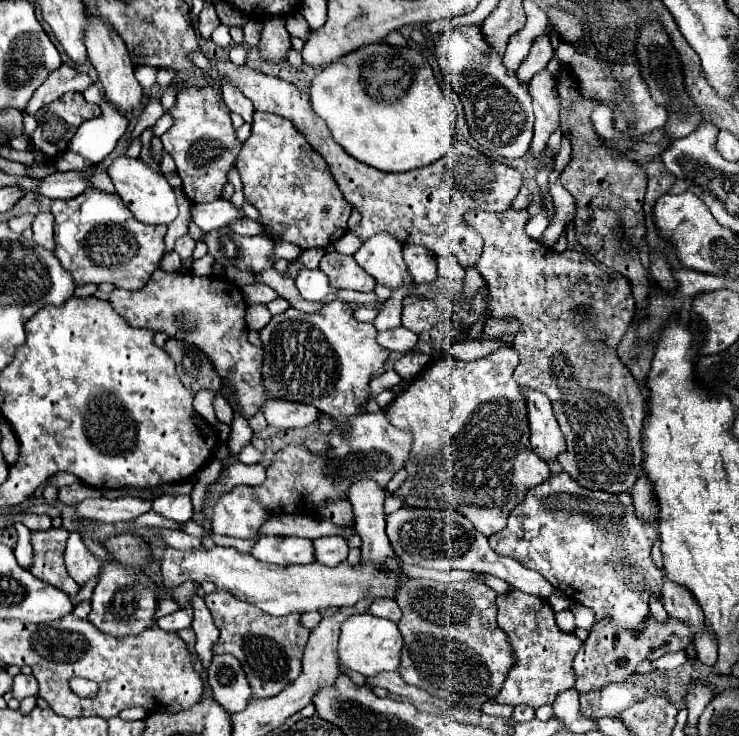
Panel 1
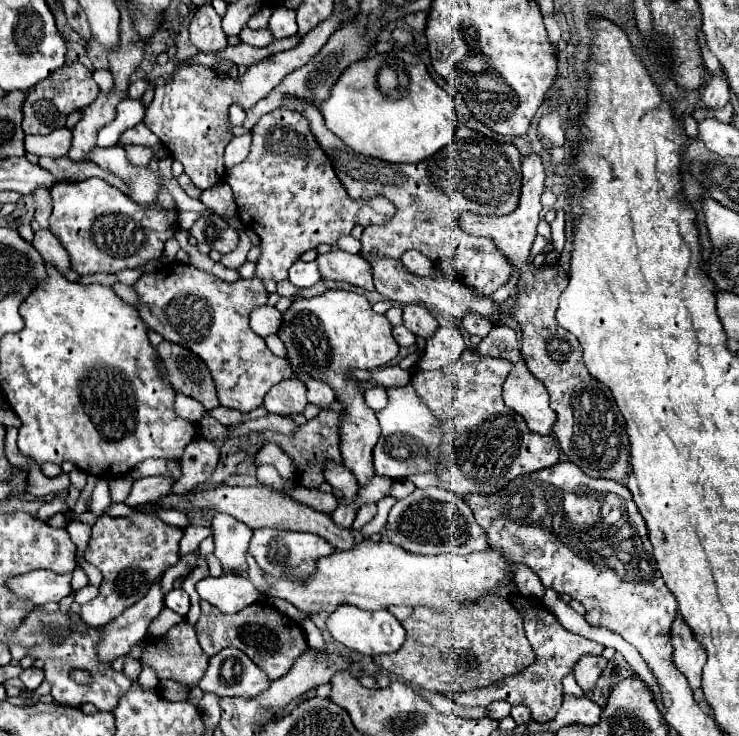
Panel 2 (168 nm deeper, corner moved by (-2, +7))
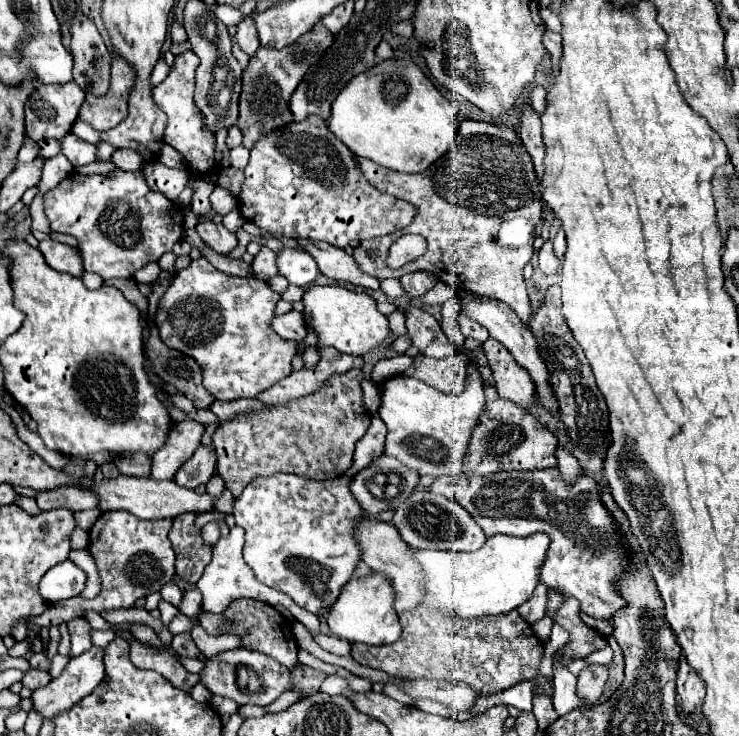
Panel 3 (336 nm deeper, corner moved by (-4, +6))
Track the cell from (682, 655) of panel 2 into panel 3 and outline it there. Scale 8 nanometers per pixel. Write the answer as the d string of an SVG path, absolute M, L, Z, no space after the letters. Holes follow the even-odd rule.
M680 656L680 666L678 666L678 682L676 682L676 692L680 696L680 708L682 712L692 712L696 706L702 704L704 700L704 682L698 676L696 670L690 668L684 656Z

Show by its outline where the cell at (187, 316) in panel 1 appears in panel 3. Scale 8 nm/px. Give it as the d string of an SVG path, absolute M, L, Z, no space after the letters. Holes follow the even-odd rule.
M198 258L176 274L158 304L158 314L162 316L156 316L154 322L168 348L180 350L200 364L204 388L216 400L256 398L292 372L290 362L296 356L298 344L278 338L270 328L278 300L280 294L268 282L254 276L228 276L208 260Z

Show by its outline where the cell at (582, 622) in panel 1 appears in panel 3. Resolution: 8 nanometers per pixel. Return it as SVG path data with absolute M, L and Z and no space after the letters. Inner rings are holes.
M416 490L394 514L396 528L400 530L400 536L406 544L410 544L416 550L460 550L460 552L472 552L478 550L486 534L482 528L472 520L472 516L454 500L448 500L446 496L438 496L434 492L420 492Z

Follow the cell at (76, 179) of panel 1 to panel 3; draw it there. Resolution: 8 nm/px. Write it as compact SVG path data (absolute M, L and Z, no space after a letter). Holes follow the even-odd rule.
M26 136L26 138L24 138L23 145L20 148L20 154L18 154L18 162L20 162L20 164L24 164L24 162L30 162L30 160L34 160L38 154L38 144Z

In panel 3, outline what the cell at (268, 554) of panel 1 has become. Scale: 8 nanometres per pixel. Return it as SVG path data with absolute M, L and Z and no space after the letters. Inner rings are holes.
M278 472L268 478L252 480L234 504L236 524L246 530L244 560L254 570L256 578L270 586L286 592L298 606L312 614L330 612L334 600L338 600L342 586L352 578L356 564L362 558L358 540L354 540L354 524L366 518L358 500L350 492L352 478L338 476L338 480L306 480L304 476Z

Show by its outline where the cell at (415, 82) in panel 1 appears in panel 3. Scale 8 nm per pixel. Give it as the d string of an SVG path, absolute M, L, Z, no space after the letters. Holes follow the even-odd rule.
M384 60L354 76L332 102L330 132L356 156L398 172L422 172L444 156L460 122L459 102L448 100L412 60Z

